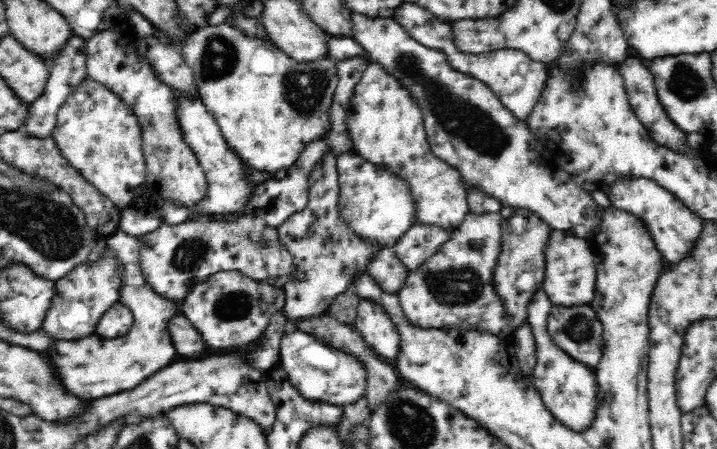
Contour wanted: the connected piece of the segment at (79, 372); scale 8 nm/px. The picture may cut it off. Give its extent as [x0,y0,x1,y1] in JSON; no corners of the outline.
[40,230,180,400]

